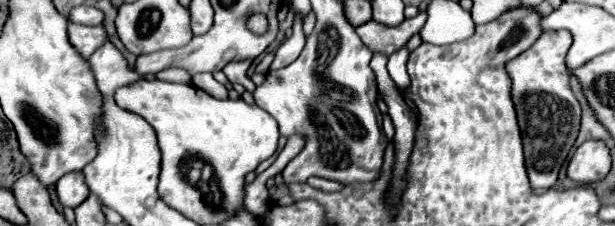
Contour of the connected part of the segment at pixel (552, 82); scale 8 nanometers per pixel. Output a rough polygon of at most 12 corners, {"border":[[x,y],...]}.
{"border":[[546,31],[506,63],[532,189],[556,185],[580,129],[564,57]]}

